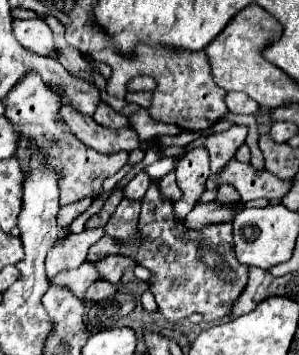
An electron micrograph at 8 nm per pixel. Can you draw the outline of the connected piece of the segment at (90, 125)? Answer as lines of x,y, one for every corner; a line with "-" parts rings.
62,99
62,111
60,111
64,123
70,127
70,131
88,147
100,151
100,153
116,153
116,151
134,151
140,147
138,133
132,127
124,129
106,129
100,127
94,119
80,115
78,111
72,111
72,107

